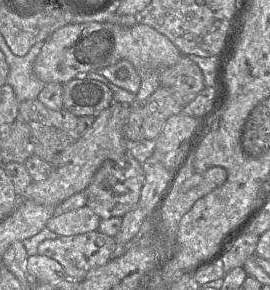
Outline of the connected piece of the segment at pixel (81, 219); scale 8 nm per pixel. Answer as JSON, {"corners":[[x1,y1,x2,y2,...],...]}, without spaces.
{"corners":[[87,205,53,216,46,223,46,227,59,236,71,236,91,231,99,228,100,217,95,214]]}

